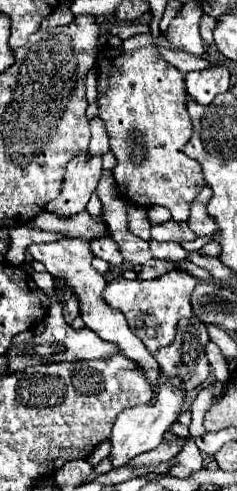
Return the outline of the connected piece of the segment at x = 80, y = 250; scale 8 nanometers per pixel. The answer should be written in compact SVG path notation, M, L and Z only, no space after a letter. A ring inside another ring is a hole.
M63 239L63 241L57 241L57 243L41 243L41 245L33 243L27 249L29 249L29 253L31 253L31 257L35 261L39 261L39 263L43 263L47 267L47 271L53 275L53 279L63 281L61 283L63 289L71 289L73 291L73 295L79 301L79 315L85 321L85 327L95 331L103 341L115 343L117 351L121 355L125 355L127 359L135 361L137 367L145 373L145 379L149 381L149 385L151 385L151 389L155 393L159 389L159 363L147 351L143 341L139 341L139 337L133 335L133 331L129 329L129 325L125 321L125 315L119 309L111 309L111 307L107 307L107 303L103 303L101 293L103 293L103 287L107 285L107 281L91 265L93 253L91 253L89 241L87 239Z

